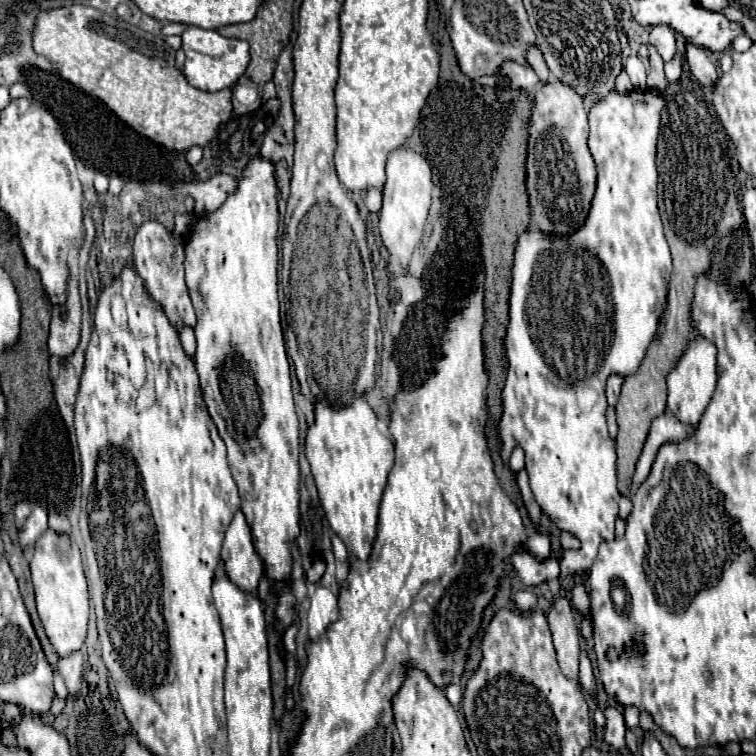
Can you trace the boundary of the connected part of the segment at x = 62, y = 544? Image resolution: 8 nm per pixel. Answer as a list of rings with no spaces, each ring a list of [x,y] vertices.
[[[49,528],[37,540],[29,564],[31,564],[31,580],[35,588],[37,612],[43,622],[45,634],[59,656],[69,656],[71,652],[83,646],[89,618],[89,594],[79,548],[73,548],[67,534],[59,534]]]

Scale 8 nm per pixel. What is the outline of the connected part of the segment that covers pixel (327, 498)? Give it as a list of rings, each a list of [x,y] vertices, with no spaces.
[[[361,396],[341,408],[331,408],[317,398],[313,412],[315,422],[307,428],[305,456],[319,492],[319,502],[331,530],[357,558],[367,560],[375,540],[383,488],[393,466],[393,440],[377,430],[375,412]]]

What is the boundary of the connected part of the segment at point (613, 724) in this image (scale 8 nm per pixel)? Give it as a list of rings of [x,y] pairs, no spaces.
[[[607,708],[607,726],[605,726],[605,742],[613,746],[615,750],[625,748],[625,724],[623,724],[623,714],[617,708]]]

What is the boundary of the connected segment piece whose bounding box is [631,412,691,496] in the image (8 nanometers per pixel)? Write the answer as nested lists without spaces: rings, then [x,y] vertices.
[[[663,412],[661,416],[655,418],[655,422],[649,428],[647,442],[643,446],[643,452],[641,452],[639,462],[637,462],[637,468],[635,468],[635,476],[633,476],[633,482],[631,482],[631,496],[635,494],[635,490],[649,476],[649,470],[651,470],[651,464],[655,460],[655,454],[657,454],[659,446],[665,444],[667,440],[671,440],[671,442],[685,440],[689,434],[691,434],[691,428],[685,426],[685,424],[681,424],[675,416],[671,416],[667,412]]]

